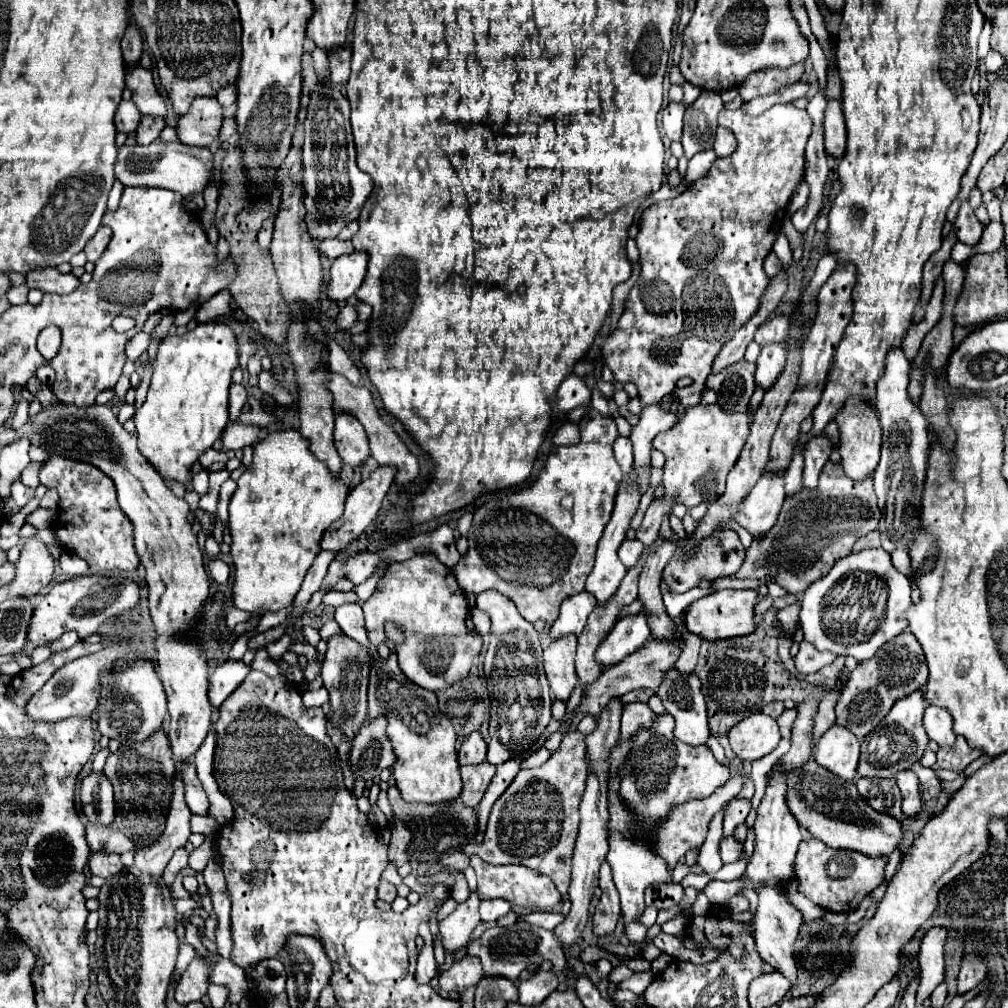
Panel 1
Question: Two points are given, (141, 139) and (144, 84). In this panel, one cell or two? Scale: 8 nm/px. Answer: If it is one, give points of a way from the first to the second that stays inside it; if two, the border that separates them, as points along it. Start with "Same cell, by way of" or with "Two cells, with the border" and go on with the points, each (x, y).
Two cells, with the border (142, 115), (151, 115), (155, 118), (165, 118)

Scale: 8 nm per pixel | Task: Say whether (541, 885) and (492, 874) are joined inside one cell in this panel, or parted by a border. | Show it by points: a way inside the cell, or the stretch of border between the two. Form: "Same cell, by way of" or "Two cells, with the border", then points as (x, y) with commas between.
Same cell, by way of (510, 869)

